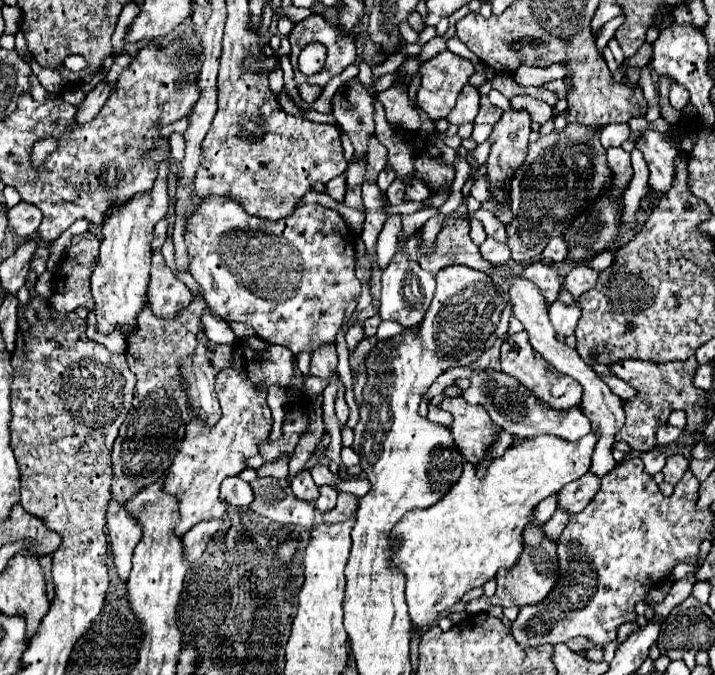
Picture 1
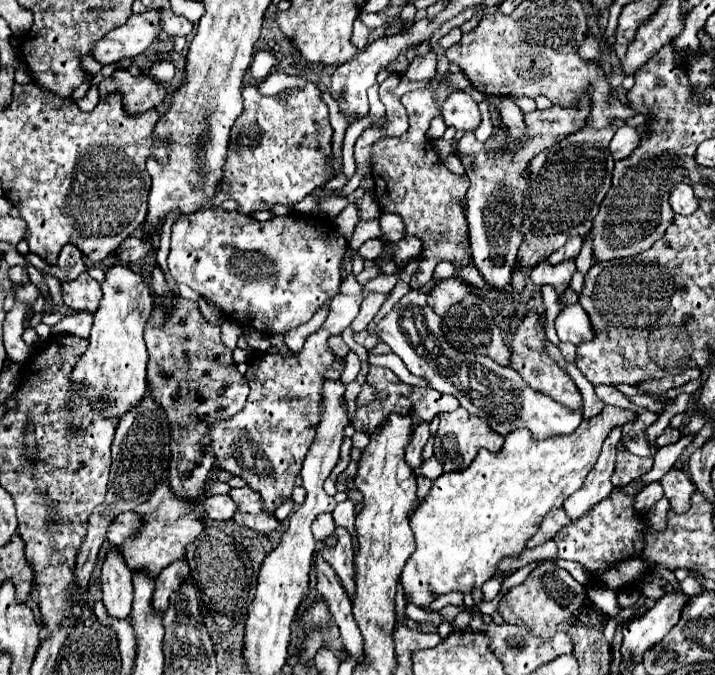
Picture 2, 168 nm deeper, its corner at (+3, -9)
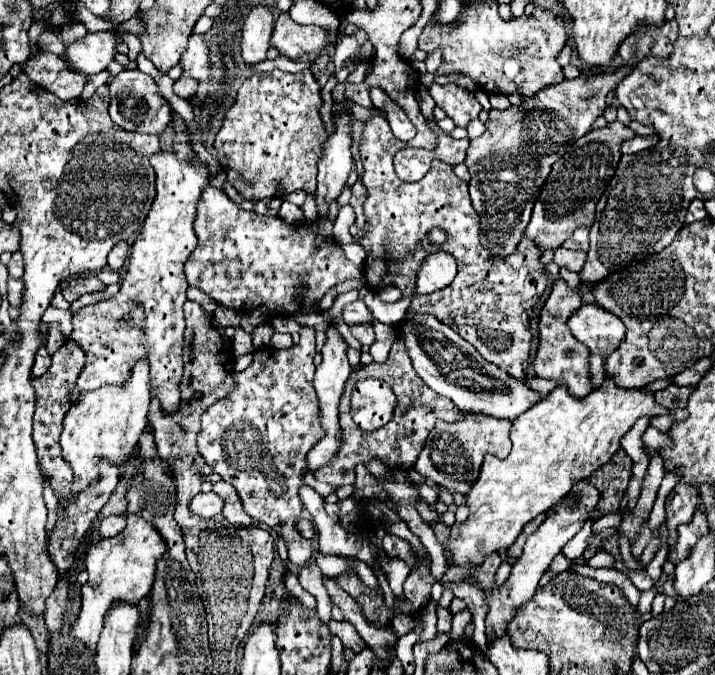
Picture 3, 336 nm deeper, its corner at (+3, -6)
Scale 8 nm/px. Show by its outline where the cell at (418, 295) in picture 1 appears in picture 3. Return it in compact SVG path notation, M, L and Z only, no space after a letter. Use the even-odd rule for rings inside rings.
M415 315L411 321L401 323L405 345L419 377L439 395L451 399L461 411L483 413L501 419L517 419L539 401L539 393L525 383L515 381L497 365L489 365L465 339L461 339L449 325L431 315Z

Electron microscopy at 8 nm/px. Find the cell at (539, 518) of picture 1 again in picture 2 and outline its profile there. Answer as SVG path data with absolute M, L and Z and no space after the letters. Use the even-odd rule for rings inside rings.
M495 575L486 581L482 586L483 601L494 599L500 591L501 585L506 578L501 575Z

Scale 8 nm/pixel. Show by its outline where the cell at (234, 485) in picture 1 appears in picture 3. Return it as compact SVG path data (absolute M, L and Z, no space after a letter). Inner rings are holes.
M197 493L189 503L189 511L193 515L205 517L205 519L219 515L221 509L223 509L223 501L219 501L219 497L215 497L215 493Z

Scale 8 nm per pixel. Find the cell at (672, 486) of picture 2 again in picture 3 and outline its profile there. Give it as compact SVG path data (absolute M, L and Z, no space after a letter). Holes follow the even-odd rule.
M675 485L675 489L669 493L667 501L665 501L665 509L667 509L667 543L669 543L669 551L675 547L677 541L677 527L683 523L689 523L697 511L697 499L699 493L697 489L691 489L689 485Z

